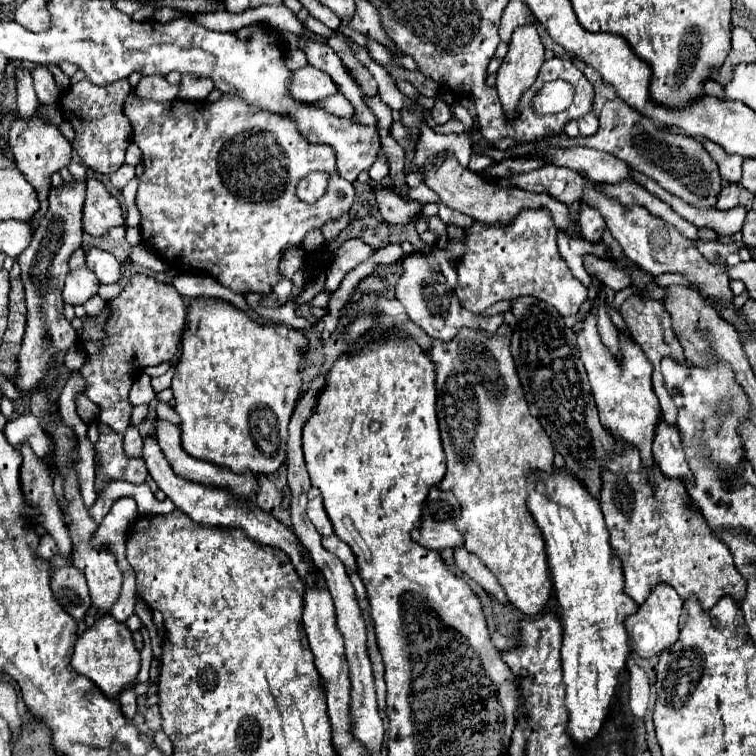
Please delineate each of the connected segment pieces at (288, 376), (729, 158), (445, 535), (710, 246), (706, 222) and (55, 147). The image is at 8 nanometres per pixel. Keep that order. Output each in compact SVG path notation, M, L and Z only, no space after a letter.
M195 299L187 313L189 329L181 339L181 359L171 383L175 411L181 417L181 445L185 453L227 467L233 473L275 473L287 459L287 425L303 393L303 351L309 341L301 331L287 327L265 327L251 321L243 311L217 299Z
M705 141L703 147L709 151L709 155L717 161L721 177L727 179L729 183L739 183L741 181L741 173L743 173L743 157L737 157L733 153L727 153L725 149L721 149L721 145L713 143L713 141Z
M433 487L423 507L423 527L411 533L413 541L433 551L461 547L463 533L455 527L459 511L461 503L451 491L441 491Z
M699 240L695 242L695 245L708 261L717 265L725 264L727 256L737 252L740 248L746 247L750 250L742 241L725 245L716 241L703 242Z
M631 169L629 171L631 177L635 181L639 181L649 193L657 195L661 201L665 201L677 215L681 215L683 219L687 219L689 223L693 223L695 227L699 229L711 229L715 231L717 235L733 235L733 233L739 233L741 231L741 225L745 221L745 215L747 215L747 209L745 207L735 207L735 209L729 209L729 211L719 211L719 209L697 209L697 207L691 207L691 205L685 205L679 197L671 195L669 191L665 191L663 187L659 187L653 179L649 179L647 175Z
M37 115L31 121L27 121L27 123L23 119L19 119L19 117L13 121L11 133L9 133L9 147L13 151L17 169L27 177L27 181L35 187L35 191L39 195L39 211L29 221L31 231L35 231L37 225L39 225L39 221L41 221L41 217L49 209L49 201L47 199L49 199L49 191L51 191L51 175L57 173L57 171L61 171L61 169L65 169L71 163L71 151L73 151L73 147L71 147L69 141L63 139L61 131L55 125L47 123L45 119L41 119Z

